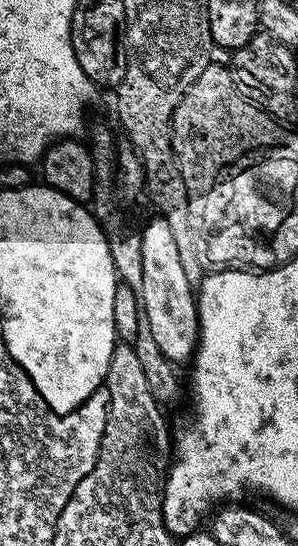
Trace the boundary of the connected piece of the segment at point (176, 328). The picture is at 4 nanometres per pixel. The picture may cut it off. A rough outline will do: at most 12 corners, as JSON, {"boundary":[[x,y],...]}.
{"boundary":[[169,223],[139,233],[141,317],[161,355],[190,362],[201,305]]}

